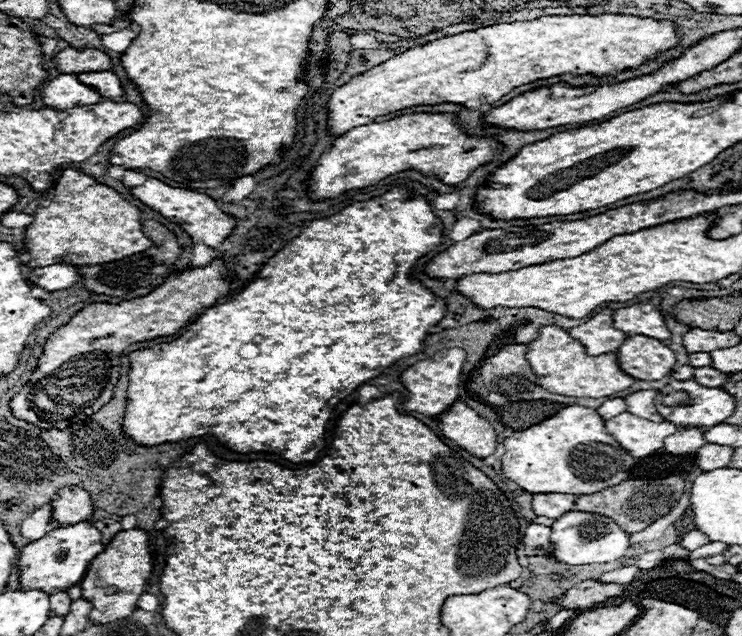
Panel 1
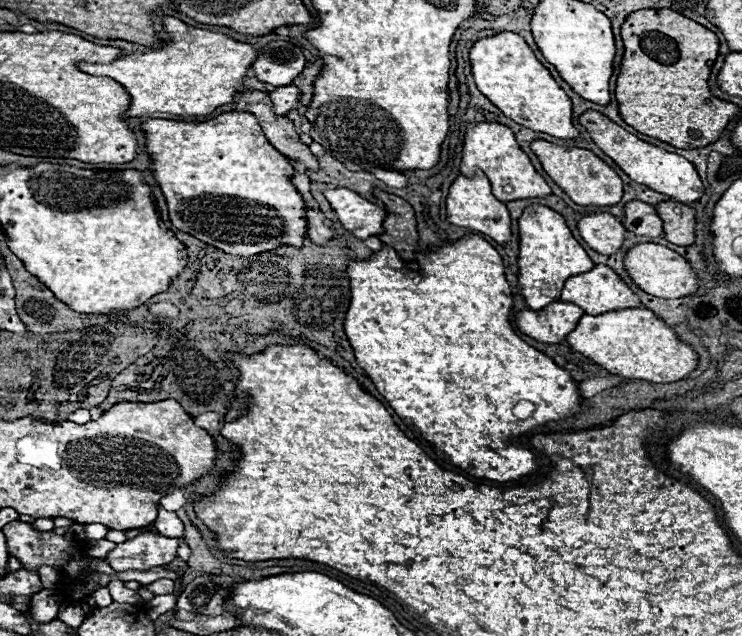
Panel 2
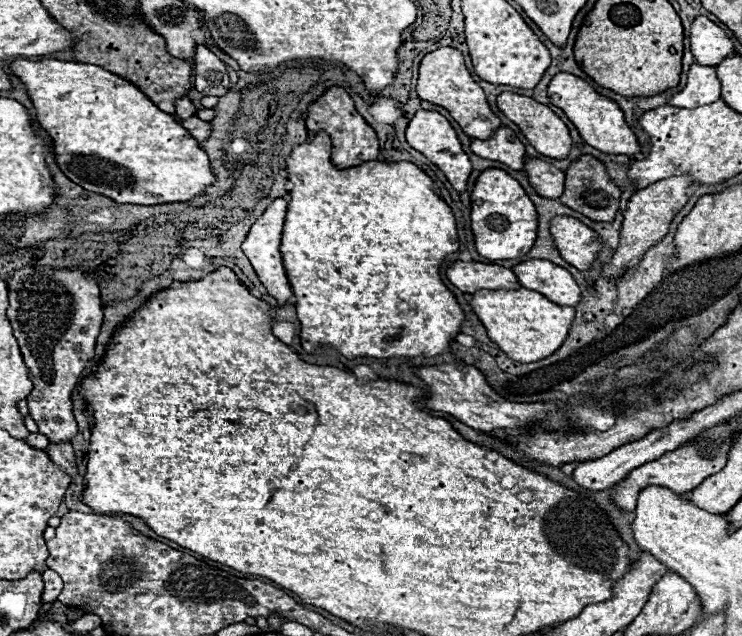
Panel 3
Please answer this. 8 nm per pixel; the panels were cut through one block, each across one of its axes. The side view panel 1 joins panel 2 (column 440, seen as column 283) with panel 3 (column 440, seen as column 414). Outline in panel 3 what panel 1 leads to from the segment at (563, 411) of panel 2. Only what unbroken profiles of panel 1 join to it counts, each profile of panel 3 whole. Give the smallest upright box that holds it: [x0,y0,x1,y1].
[280,132,464,358]

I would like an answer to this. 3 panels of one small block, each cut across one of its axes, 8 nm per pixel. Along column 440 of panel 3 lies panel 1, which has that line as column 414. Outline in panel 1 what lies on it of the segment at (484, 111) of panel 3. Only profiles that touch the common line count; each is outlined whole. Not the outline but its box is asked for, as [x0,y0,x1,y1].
[328,14,680,136]

